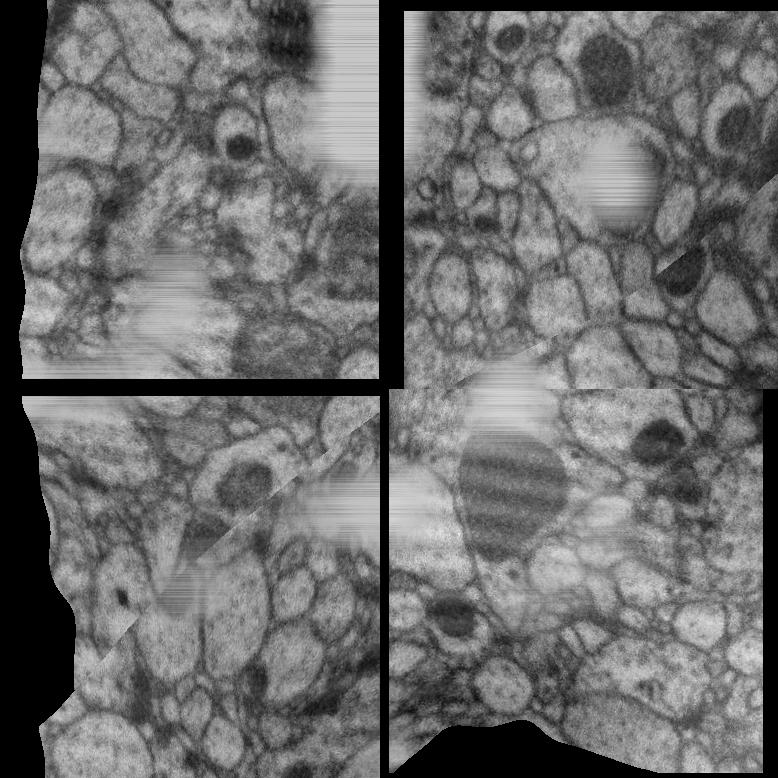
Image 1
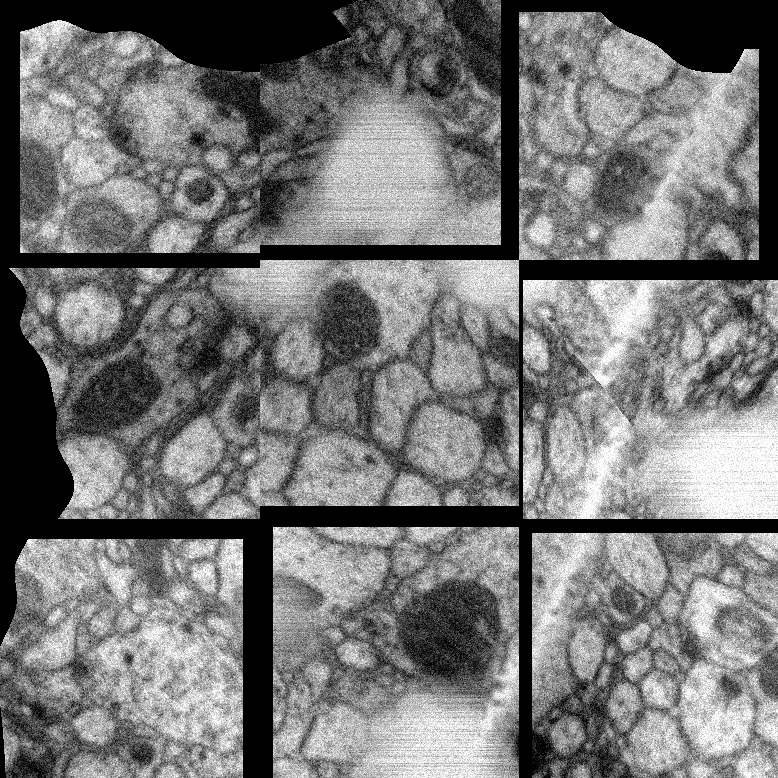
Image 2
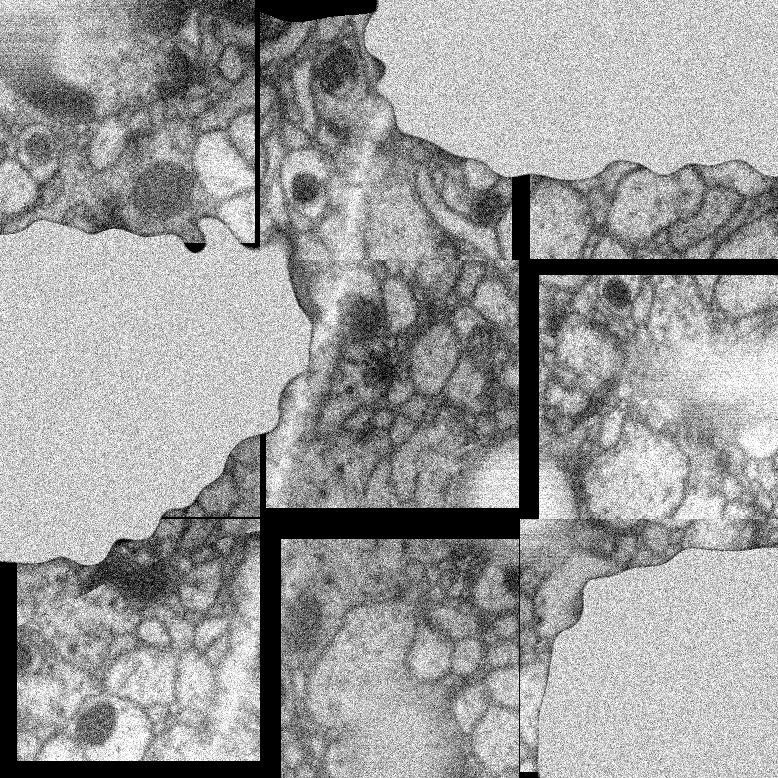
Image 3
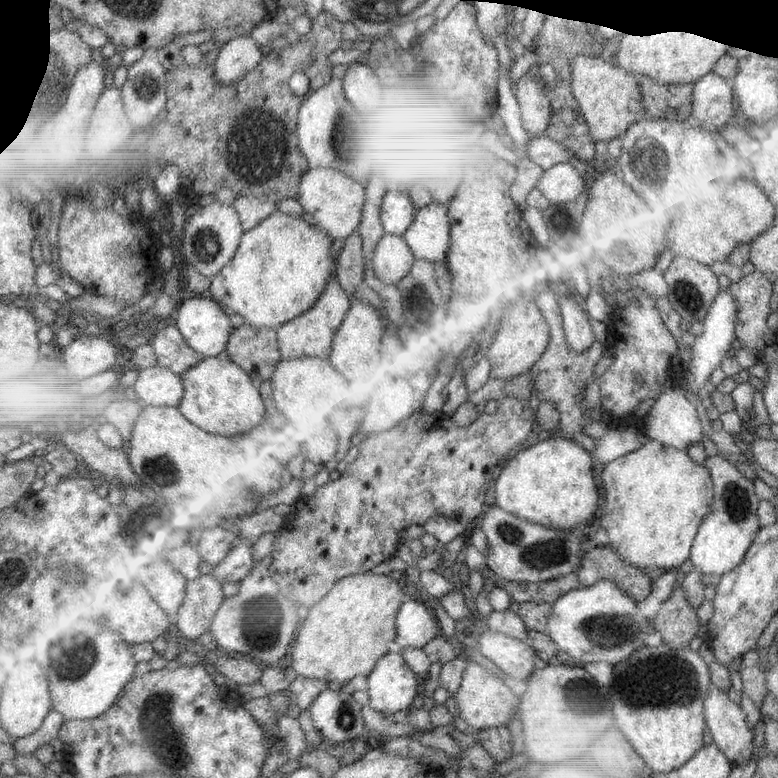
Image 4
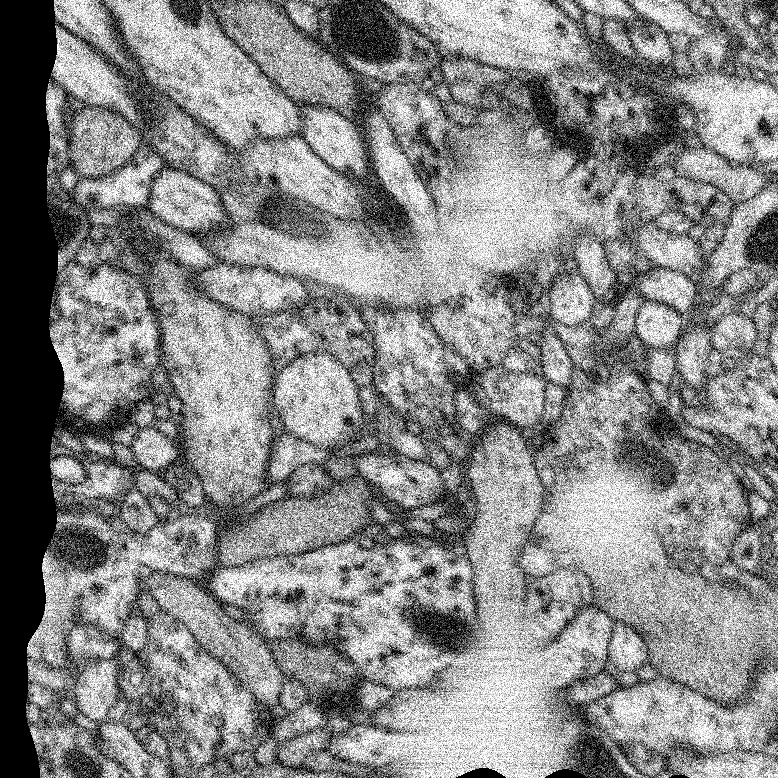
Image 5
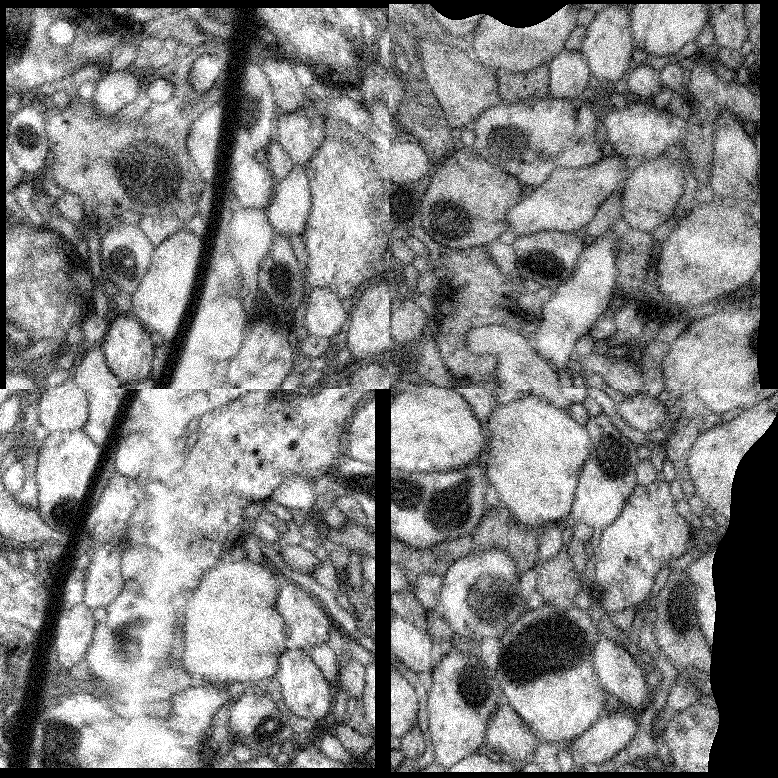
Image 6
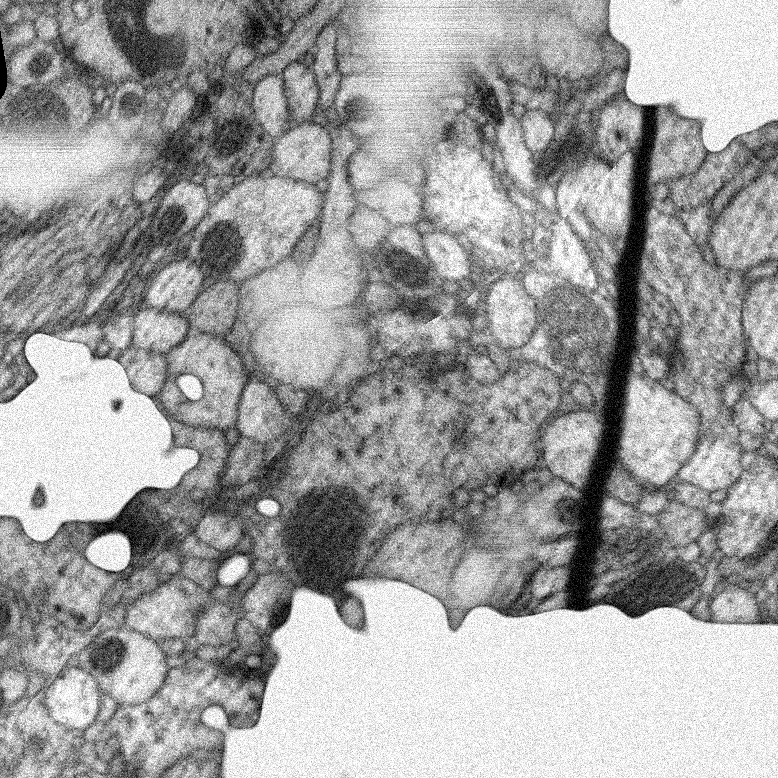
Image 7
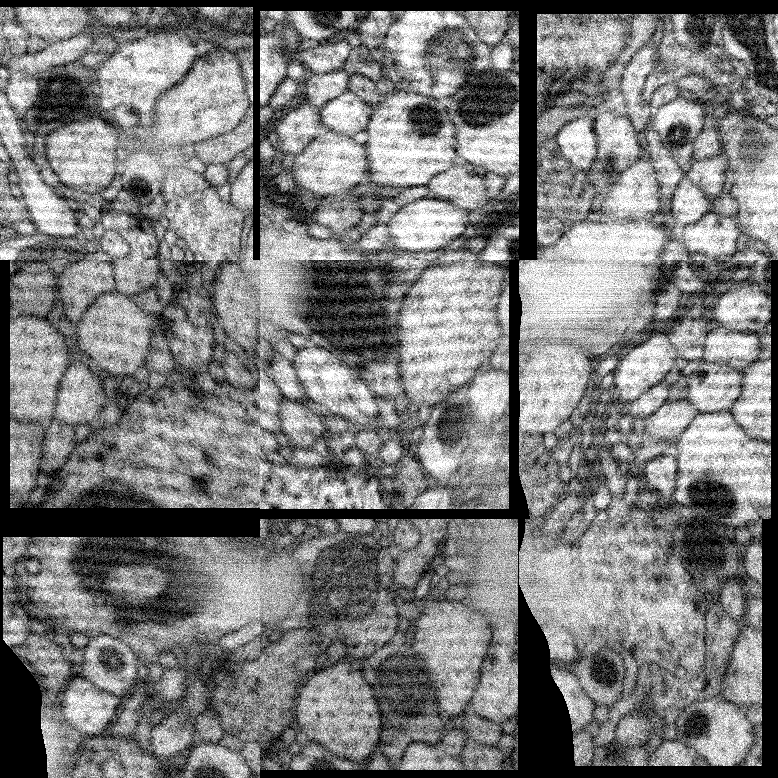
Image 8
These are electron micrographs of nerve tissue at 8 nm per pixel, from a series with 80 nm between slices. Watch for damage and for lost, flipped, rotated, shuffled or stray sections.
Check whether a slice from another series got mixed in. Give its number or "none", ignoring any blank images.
5

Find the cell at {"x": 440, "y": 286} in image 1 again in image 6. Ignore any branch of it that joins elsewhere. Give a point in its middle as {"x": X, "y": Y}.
{"x": 378, "y": 319}

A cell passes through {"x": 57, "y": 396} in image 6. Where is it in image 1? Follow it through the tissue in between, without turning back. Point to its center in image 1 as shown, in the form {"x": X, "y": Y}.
{"x": 657, "y": 349}

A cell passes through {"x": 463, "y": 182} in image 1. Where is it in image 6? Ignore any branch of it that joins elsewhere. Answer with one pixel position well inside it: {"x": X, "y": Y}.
{"x": 324, "y": 317}

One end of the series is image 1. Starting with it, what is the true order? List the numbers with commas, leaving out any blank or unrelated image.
1, 2, 8, 7, 3, 4, 6

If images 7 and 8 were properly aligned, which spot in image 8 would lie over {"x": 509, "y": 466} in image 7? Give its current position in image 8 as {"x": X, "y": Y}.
{"x": 264, "y": 736}

